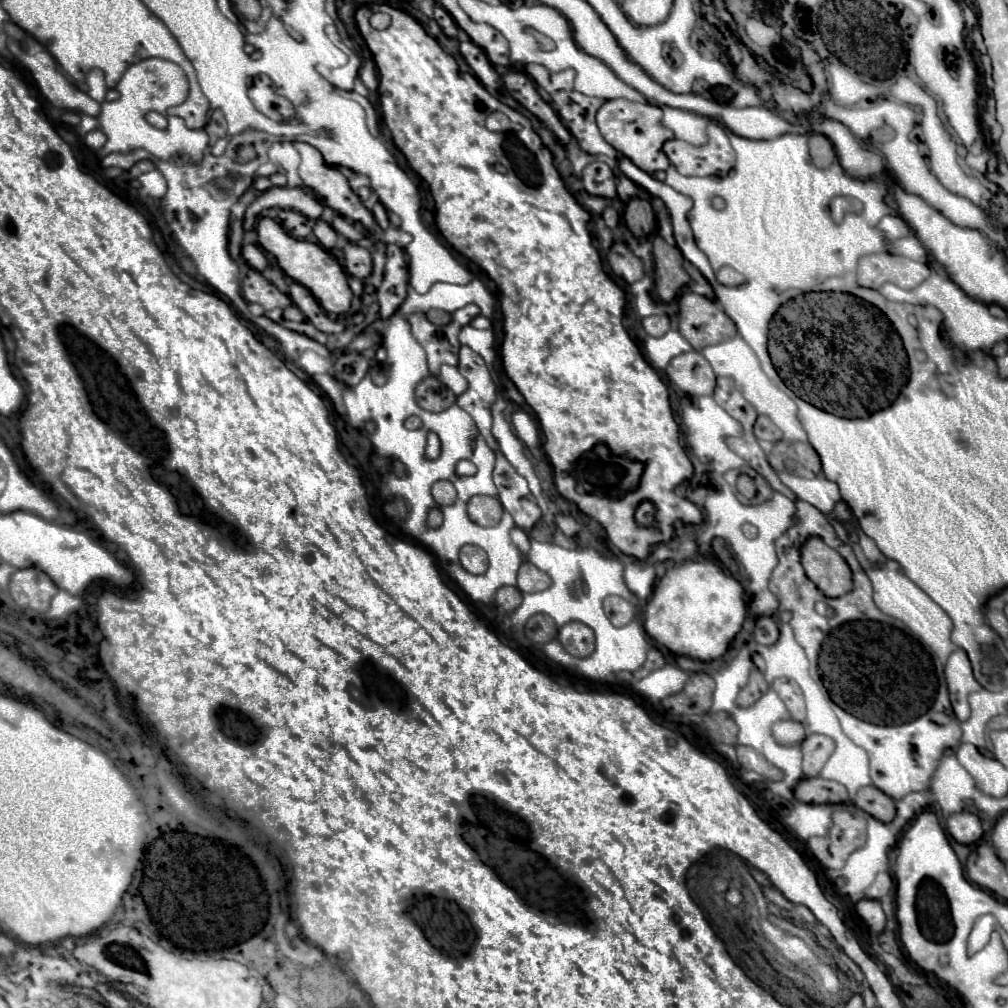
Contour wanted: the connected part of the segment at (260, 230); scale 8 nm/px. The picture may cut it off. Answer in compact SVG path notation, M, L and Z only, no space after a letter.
M262 218L258 222L258 228L256 228L256 234L258 234L258 244L276 258L278 266L284 270L284 274L288 274L292 280L296 280L298 284L306 286L312 296L320 302L320 306L326 310L326 312L334 312L334 314L342 314L350 308L350 302L352 302L352 290L348 288L348 280L346 280L346 274L344 270L332 262L328 264L328 252L316 244L316 242L308 242L308 240L298 240L294 236L290 236L276 220L272 218Z

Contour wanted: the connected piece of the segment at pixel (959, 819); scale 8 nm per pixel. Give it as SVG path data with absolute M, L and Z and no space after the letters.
M960 812L960 814L952 814L946 822L946 828L950 832L950 836L958 842L958 844L976 844L982 838L982 824L980 818L972 812Z

